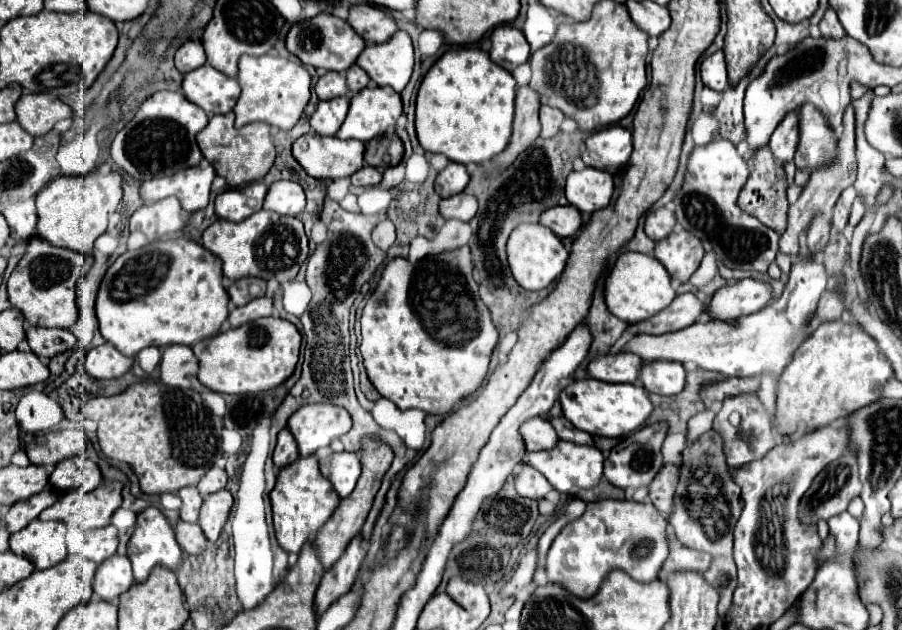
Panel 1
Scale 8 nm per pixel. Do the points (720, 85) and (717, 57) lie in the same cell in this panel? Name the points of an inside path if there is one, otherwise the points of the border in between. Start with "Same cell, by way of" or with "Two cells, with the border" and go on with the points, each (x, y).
Same cell, by way of (723, 83)

